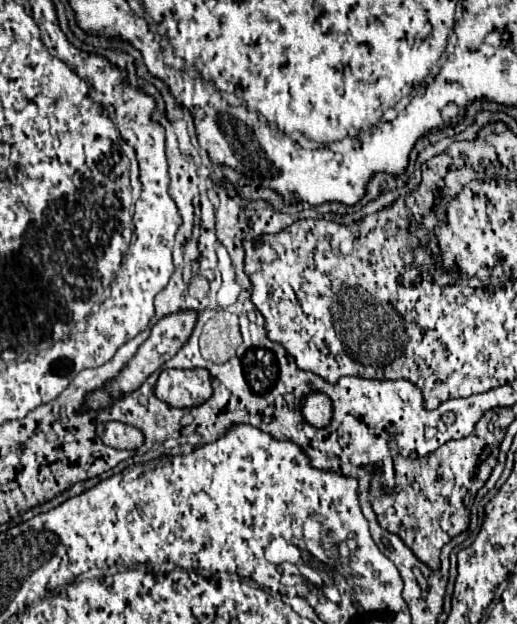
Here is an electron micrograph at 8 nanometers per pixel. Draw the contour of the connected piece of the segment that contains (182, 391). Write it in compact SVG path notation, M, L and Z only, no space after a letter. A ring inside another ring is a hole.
M205 368L161 370L155 396L175 408L203 404L211 396L211 378Z

